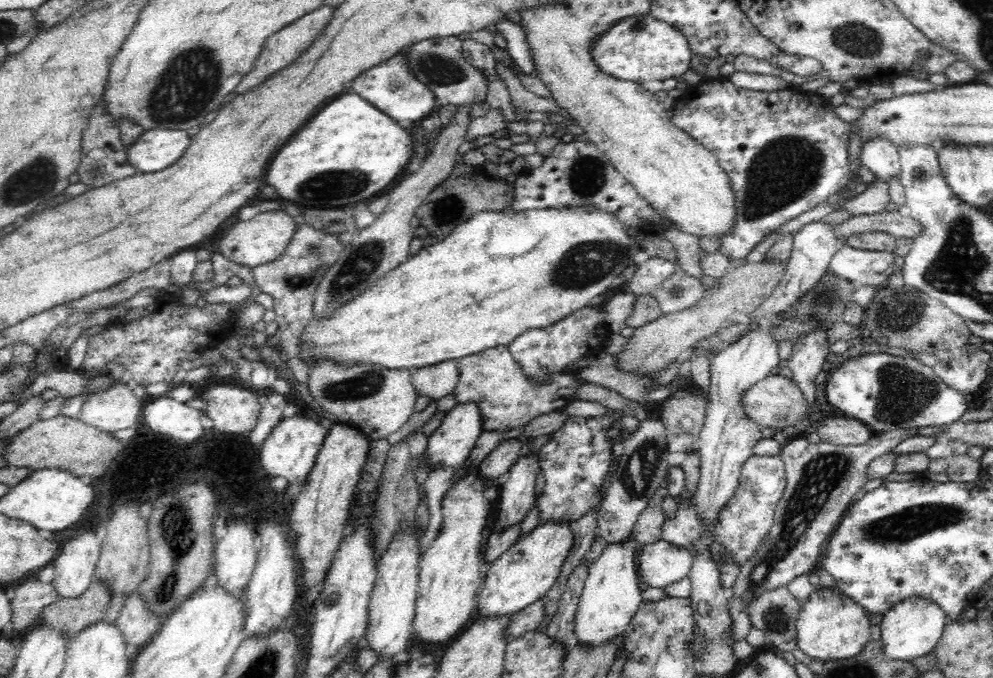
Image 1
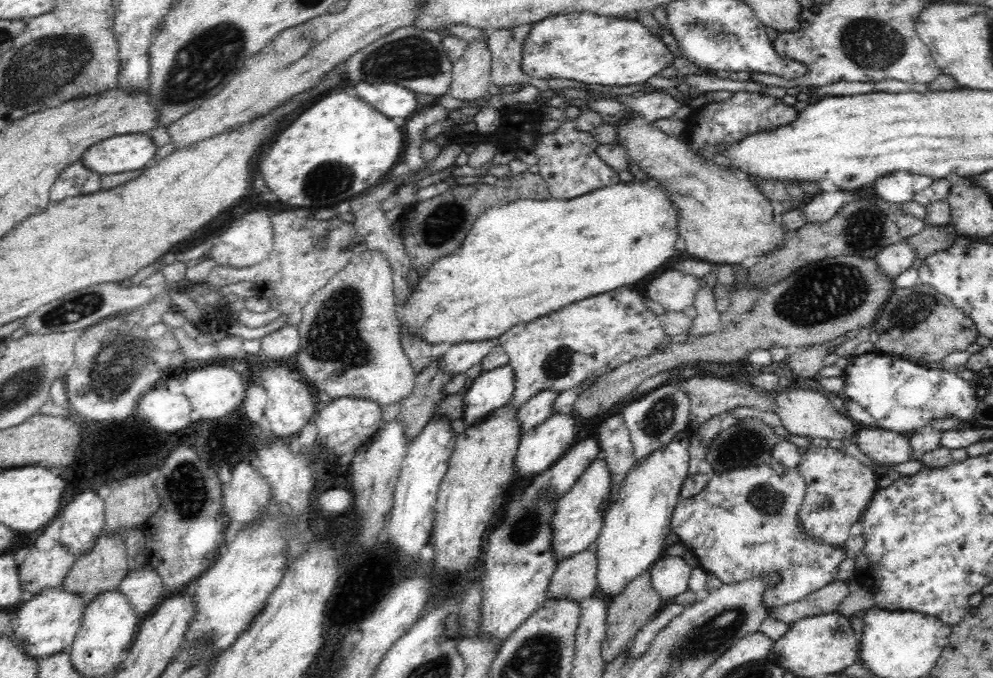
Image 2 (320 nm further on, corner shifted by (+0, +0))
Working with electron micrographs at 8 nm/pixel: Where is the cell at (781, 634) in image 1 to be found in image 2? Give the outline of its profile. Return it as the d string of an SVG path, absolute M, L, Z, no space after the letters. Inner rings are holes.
M835 579L822 586L820 590L810 593L798 602L784 604L768 609L768 615L789 624L818 613L836 612L840 602L850 594L850 583Z

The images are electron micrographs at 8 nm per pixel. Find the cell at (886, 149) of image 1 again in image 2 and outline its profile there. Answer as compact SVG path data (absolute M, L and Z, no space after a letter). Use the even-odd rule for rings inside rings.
M898 171L879 179L874 184L874 190L884 206L890 202L904 204L911 202L919 191L929 188L933 182L929 176Z

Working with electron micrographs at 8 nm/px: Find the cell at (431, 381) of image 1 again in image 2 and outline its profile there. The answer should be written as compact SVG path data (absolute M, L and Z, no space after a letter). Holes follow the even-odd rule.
M498 339L479 340L478 342L461 342L453 344L450 350L438 360L446 373L455 376L466 373L471 366L481 364L487 353L498 344Z

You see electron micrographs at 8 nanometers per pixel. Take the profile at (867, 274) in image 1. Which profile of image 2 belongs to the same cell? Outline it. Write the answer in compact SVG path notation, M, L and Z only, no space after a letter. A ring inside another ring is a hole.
M903 240L886 246L873 260L884 275L895 279L901 272L910 269L916 259L915 251Z

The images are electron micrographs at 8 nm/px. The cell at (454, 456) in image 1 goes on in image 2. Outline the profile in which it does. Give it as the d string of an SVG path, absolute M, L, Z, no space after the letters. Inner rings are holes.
M510 363L482 371L463 390L463 416L466 427L478 424L495 408L510 402L514 392L514 369Z

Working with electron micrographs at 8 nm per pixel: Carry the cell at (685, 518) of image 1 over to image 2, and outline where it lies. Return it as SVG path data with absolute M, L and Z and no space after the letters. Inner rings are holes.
M762 464L749 465L747 468L734 468L728 469L727 472L714 474L710 478L710 482L706 484L706 488L702 489L702 492L698 492L696 496L690 498L681 499L673 514L671 522L671 532L677 534L680 540L687 546L688 550L698 558L699 566L706 572L712 572L714 576L720 578L723 584L732 584L736 582L742 582L744 580L750 580L754 576L764 576L764 574L777 574L781 579L771 587L766 588L763 594L763 603L765 607L770 609L776 606L784 606L784 604L790 604L802 600L805 596L808 596L812 592L820 590L822 586L830 584L836 578L838 574L838 566L840 562L844 560L845 551L838 545L830 545L824 543L818 543L816 539L806 535L806 531L802 531L802 521L798 519L798 510L804 502L804 496L806 496L806 481L800 475L800 472L796 469L788 469L783 475L776 475L770 465Z

